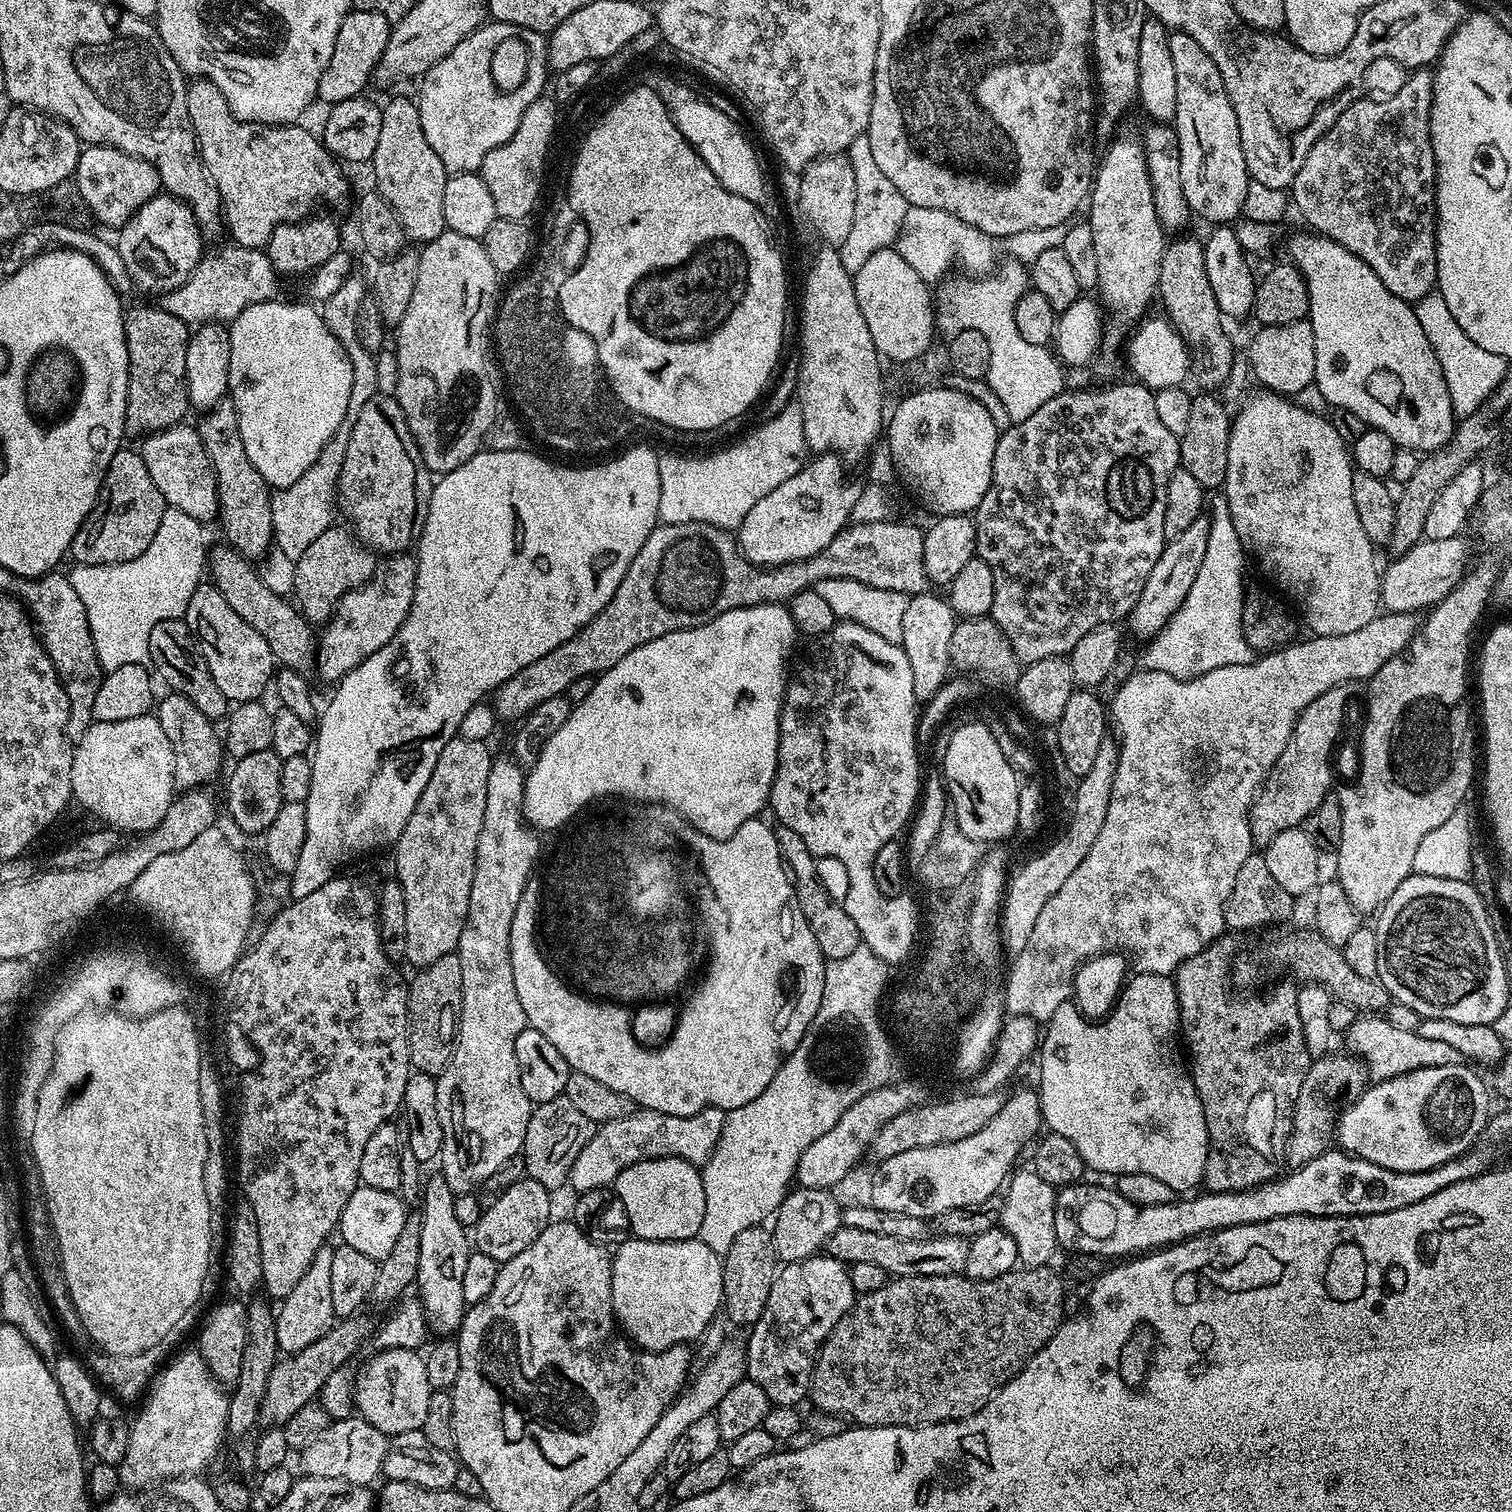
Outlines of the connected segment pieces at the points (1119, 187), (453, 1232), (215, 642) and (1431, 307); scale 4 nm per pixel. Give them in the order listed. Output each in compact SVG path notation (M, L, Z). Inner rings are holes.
M1139 139L1136 140L1116 140L1108 149L1104 152L1104 157L1099 157L1098 167L1094 172L1094 179L1092 187L1090 189L1090 205L1092 204L1092 213L1086 216L1087 223L1091 224L1092 229L1096 231L1096 245L1094 251L1098 258L1098 282L1096 283L1097 293L1100 292L1101 305L1110 313L1115 322L1122 326L1130 323L1132 320L1139 321L1146 313L1145 310L1148 304L1155 297L1157 293L1156 283L1158 282L1158 274L1160 273L1160 267L1162 266L1162 254L1164 253L1164 245L1166 243L1166 232L1161 227L1158 214L1155 212L1154 198L1152 197L1152 181L1148 177L1148 167L1146 166L1146 158L1144 157L1144 146Z
M436 1174L423 1181L422 1191L418 1199L418 1215L422 1226L422 1238L418 1242L418 1274L416 1275L415 1291L424 1306L424 1316L428 1319L431 1335L436 1338L452 1338L459 1333L460 1324L464 1321L466 1305L462 1298L462 1274L466 1271L466 1258L470 1251L470 1236L466 1233L465 1225L454 1218L454 1198L457 1193L446 1182L443 1174Z
M201 582L190 598L188 609L182 617L192 632L195 643L200 649L210 674L214 678L214 686L218 686L221 694L230 702L260 700L264 687L274 680L274 657L270 646L266 646L266 638L254 630L230 607L230 602L222 598L222 594L211 582Z
M1433 290L1427 296L1415 301L1418 323L1426 333L1426 342L1438 354L1438 362L1442 366L1442 374L1446 378L1446 386L1450 390L1450 402L1457 417L1463 418L1478 410L1496 388L1500 387L1502 378L1509 368L1509 361L1498 354L1490 354L1490 350L1482 350L1478 342L1473 342L1470 334L1454 322L1450 314L1450 306L1440 297L1439 291Z

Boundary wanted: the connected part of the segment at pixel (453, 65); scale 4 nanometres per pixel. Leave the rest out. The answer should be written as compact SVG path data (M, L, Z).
M485 22L424 73L419 84L422 134L426 134L434 154L442 158L442 166L452 174L479 173L486 154L511 138L522 114L526 114L526 106L545 95L549 87L545 33Z

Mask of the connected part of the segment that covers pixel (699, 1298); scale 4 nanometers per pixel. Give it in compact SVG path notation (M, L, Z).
M628 1238L628 1241L612 1256L612 1312L616 1315L617 1325L622 1329L623 1335L635 1347L646 1352L661 1352L675 1344L688 1344L693 1342L692 1340L699 1341L709 1324L717 1319L724 1303L723 1270L724 1260L721 1253L710 1250L710 1246L706 1246L698 1238L695 1240L638 1240Z

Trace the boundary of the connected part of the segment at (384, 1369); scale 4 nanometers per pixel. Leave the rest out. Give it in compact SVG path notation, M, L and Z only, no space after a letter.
M385 1348L372 1355L376 1356L370 1357L368 1365L361 1372L357 1371L354 1376L356 1382L354 1404L359 1415L366 1422L370 1422L370 1426L386 1434L415 1432L423 1429L426 1422L426 1409L430 1407L430 1398L434 1391L430 1386L430 1378L426 1378L424 1356L410 1348Z

